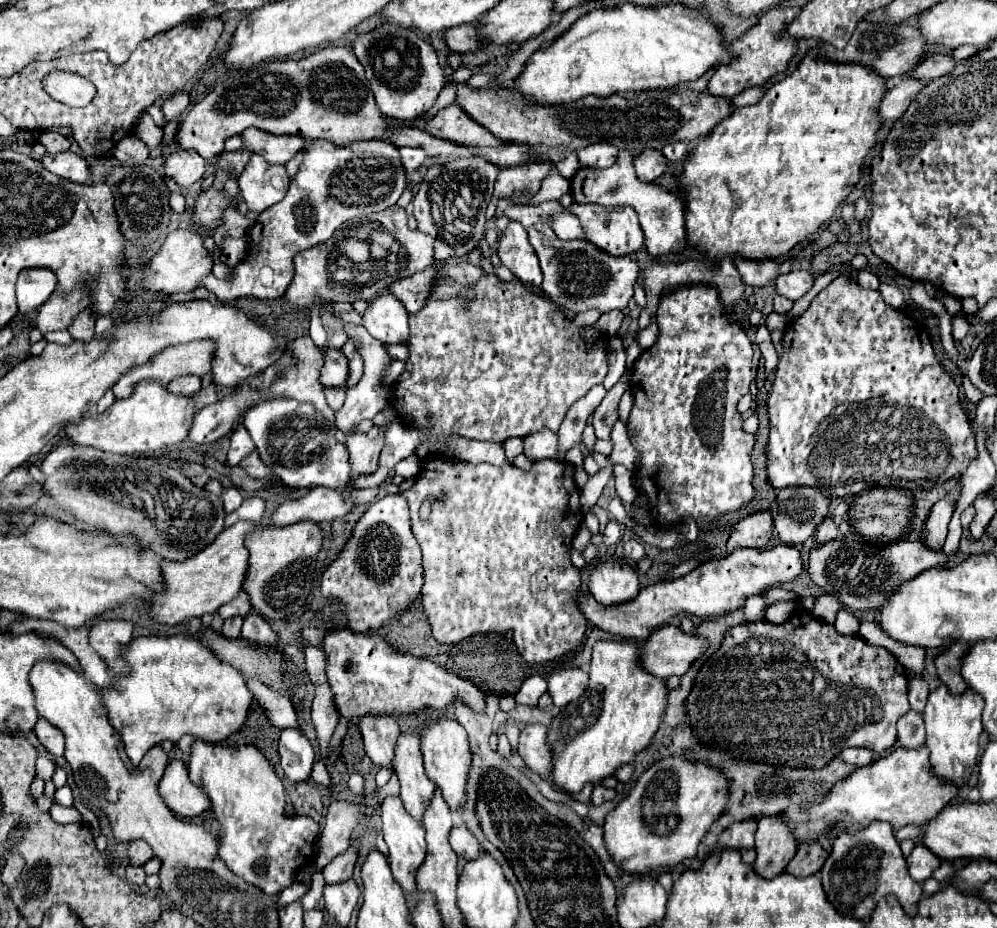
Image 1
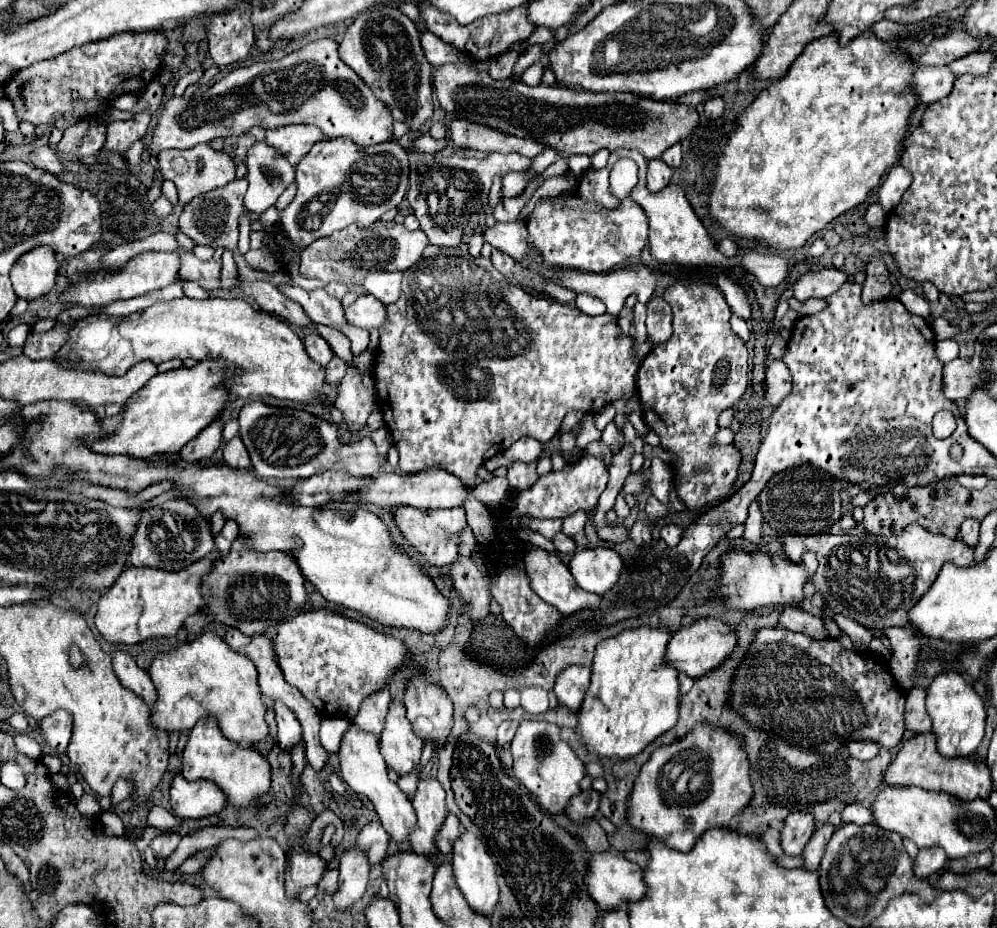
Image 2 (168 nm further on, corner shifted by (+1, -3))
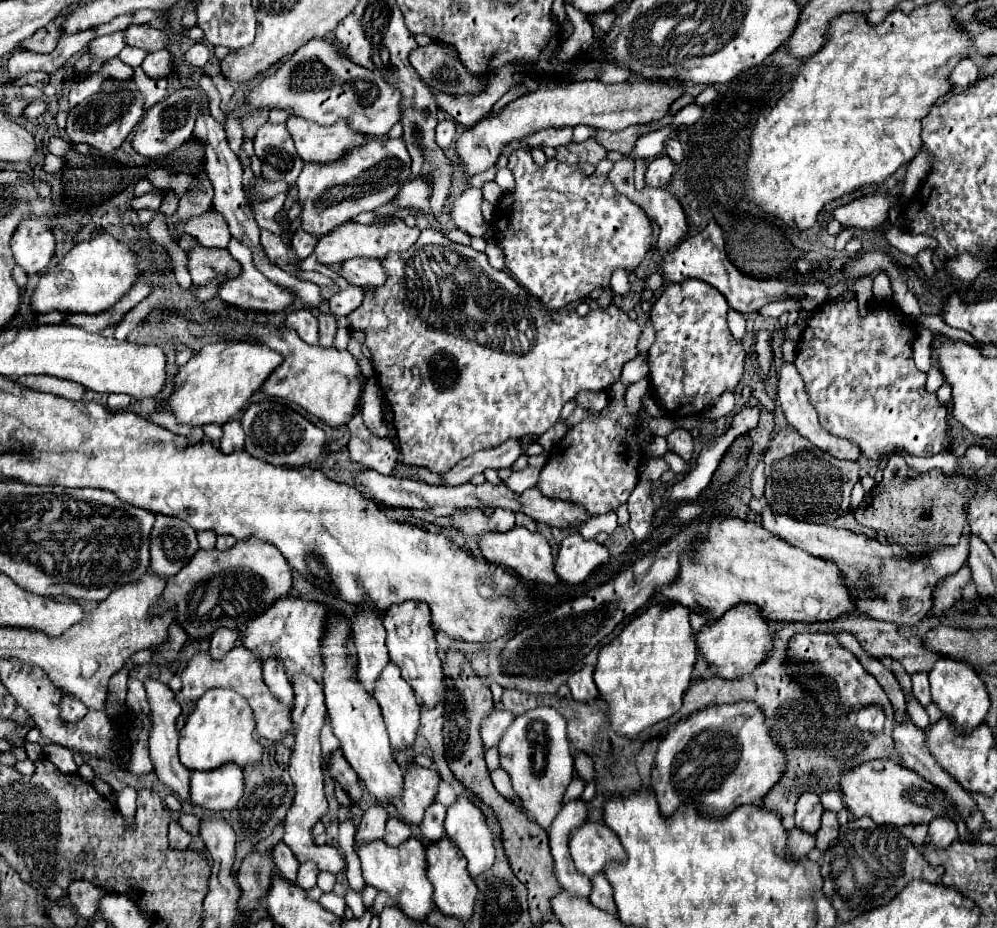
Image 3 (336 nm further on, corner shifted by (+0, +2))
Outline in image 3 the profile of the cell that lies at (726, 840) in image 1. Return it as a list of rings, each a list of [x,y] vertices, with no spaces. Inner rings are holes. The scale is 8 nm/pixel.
[[[799,828],[789,830],[789,850],[785,850],[787,858],[803,858],[813,848],[815,848],[815,836],[801,832]]]

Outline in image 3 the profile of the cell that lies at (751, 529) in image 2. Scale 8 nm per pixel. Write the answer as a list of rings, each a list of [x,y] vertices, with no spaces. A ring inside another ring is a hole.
[[[759,460],[757,466],[753,468],[753,474],[751,474],[751,492],[755,498],[763,496],[763,488],[765,488],[765,474],[763,474],[763,462]]]

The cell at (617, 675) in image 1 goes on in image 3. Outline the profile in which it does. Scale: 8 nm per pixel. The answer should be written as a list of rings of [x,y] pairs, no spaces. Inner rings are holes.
[[[653,604],[599,650],[595,684],[609,704],[607,714],[617,734],[633,738],[643,728],[669,718],[681,708],[681,698],[689,688],[697,662],[689,612],[681,604]]]

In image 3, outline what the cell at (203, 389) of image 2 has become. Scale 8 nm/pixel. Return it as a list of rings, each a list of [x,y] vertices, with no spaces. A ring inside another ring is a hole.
[[[215,342],[203,346],[181,370],[179,370],[179,390],[167,400],[167,408],[177,414],[177,422],[189,426],[219,424],[223,426],[233,418],[245,402],[261,388],[261,384],[271,376],[271,372],[283,362],[283,356],[259,342]]]

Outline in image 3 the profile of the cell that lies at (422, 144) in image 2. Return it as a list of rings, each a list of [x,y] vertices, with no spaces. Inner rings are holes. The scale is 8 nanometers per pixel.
[[[443,120],[437,124],[437,144],[441,148],[449,148],[457,138],[457,126],[453,120]]]

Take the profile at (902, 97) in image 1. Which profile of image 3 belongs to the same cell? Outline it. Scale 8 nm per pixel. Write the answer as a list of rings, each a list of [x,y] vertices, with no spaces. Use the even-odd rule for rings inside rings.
[[[963,58],[955,66],[951,78],[953,78],[953,86],[957,90],[965,90],[965,88],[969,88],[969,86],[973,86],[973,84],[977,84],[981,80],[981,68],[979,68],[979,64],[975,60]]]

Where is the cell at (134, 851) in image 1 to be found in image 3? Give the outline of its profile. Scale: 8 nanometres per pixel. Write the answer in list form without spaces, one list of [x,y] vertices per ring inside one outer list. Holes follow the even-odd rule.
[[[171,822],[169,824],[169,846],[173,846],[175,850],[187,850],[189,842],[191,842],[191,834],[183,830],[179,822]]]

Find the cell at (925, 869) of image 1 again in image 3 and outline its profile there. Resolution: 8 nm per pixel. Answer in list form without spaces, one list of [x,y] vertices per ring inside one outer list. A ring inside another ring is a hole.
[[[937,816],[937,818],[933,818],[933,822],[929,822],[927,840],[931,844],[935,844],[937,848],[949,846],[955,838],[957,838],[957,826],[955,826],[955,822],[951,818]]]

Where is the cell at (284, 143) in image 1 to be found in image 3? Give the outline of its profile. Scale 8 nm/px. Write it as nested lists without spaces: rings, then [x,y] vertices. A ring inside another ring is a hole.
[[[291,116],[287,126],[295,148],[305,162],[331,164],[353,148],[365,144],[365,134],[357,134],[357,130],[347,124],[347,120],[337,120],[331,126],[321,126],[313,120]]]

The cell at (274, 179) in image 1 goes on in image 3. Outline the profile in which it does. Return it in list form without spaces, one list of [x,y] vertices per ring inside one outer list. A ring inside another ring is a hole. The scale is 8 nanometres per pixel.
[[[265,122],[257,130],[253,144],[255,154],[261,160],[261,176],[269,182],[285,180],[289,186],[293,186],[303,168],[303,160],[295,150],[287,126]]]

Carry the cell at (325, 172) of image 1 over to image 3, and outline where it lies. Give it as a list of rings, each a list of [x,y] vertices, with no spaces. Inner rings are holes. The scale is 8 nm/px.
[[[403,138],[369,140],[365,146],[351,150],[341,162],[333,162],[331,166],[313,162],[305,164],[295,182],[299,190],[299,204],[303,208],[301,228],[309,234],[325,234],[361,212],[385,206],[397,196],[397,190],[407,182],[409,174],[411,158]]]

